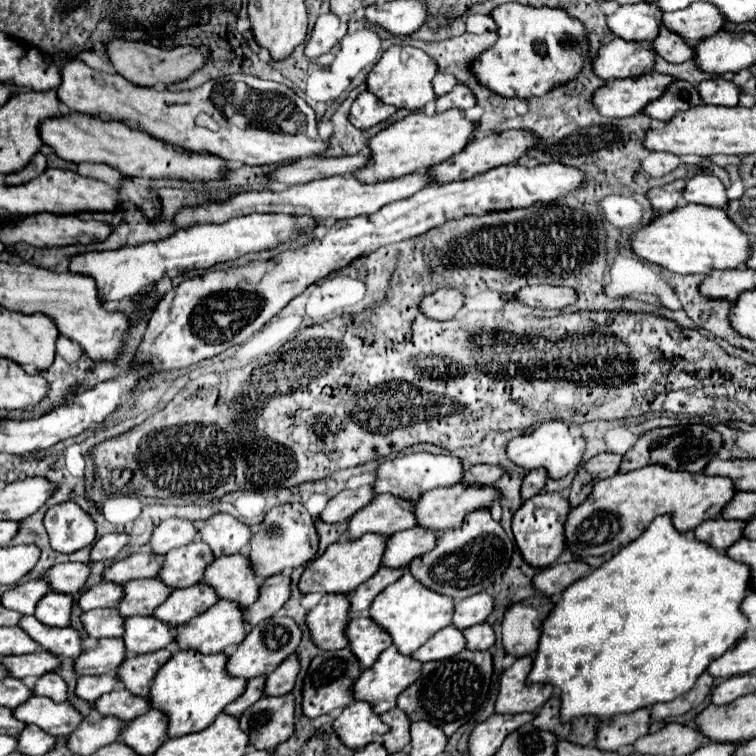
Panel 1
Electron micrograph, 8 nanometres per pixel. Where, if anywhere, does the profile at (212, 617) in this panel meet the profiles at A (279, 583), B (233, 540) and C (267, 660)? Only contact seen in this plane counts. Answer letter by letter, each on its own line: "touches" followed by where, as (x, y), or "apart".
A: touches (242, 617)
B: apart
C: touches (241, 640)

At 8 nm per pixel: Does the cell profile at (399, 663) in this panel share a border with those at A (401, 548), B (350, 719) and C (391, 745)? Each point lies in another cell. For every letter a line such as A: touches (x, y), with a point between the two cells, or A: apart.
A: apart
B: touches (370, 705)
C: touches (388, 711)

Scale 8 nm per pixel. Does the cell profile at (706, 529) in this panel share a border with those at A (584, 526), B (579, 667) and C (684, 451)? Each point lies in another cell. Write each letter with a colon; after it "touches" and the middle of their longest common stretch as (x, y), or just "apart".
A: touches (704, 521)
B: touches (706, 543)
C: apart

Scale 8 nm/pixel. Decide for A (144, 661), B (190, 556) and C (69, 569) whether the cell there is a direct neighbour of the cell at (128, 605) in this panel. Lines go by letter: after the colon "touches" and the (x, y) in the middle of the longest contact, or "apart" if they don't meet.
A: apart
B: touches (164, 583)
C: apart

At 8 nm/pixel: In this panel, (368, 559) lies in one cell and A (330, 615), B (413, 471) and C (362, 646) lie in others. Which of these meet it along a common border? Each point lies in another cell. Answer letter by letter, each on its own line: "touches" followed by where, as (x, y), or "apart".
A: touches (336, 593)
B: apart
C: apart

